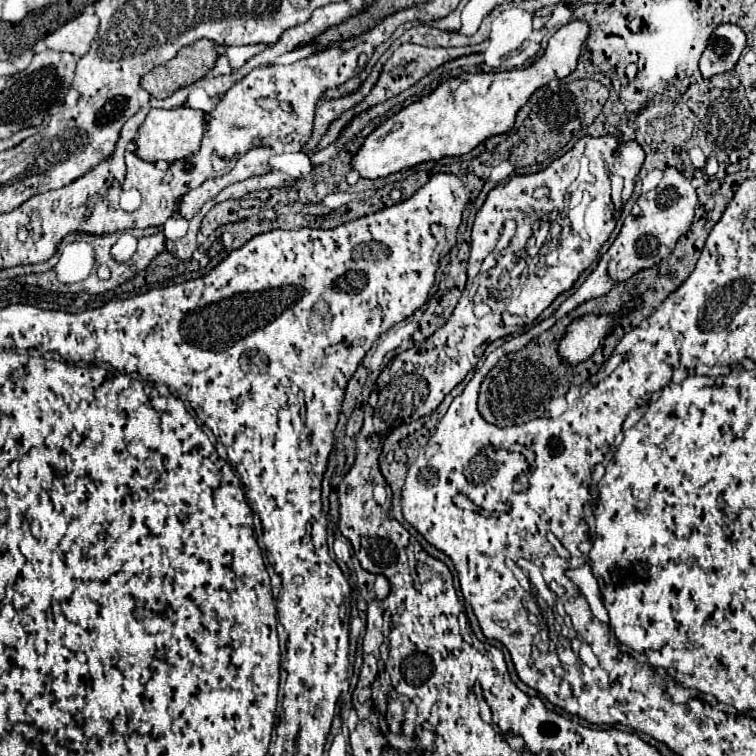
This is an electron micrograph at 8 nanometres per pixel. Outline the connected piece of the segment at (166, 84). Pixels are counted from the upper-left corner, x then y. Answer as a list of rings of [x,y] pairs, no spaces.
[[[194,40],[182,46],[172,60],[152,68],[140,80],[140,86],[152,98],[168,98],[174,90],[204,78],[214,68],[216,58],[218,58],[218,52],[214,42]]]

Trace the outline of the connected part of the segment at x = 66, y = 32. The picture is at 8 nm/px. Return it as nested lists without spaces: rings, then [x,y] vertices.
[[[92,10],[82,12],[78,18],[66,22],[46,38],[46,46],[58,52],[70,52],[82,58],[98,32],[98,16]]]

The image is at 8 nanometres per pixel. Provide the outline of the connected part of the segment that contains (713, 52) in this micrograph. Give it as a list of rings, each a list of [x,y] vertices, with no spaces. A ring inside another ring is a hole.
[[[720,24],[700,58],[700,72],[704,78],[726,72],[736,66],[742,50],[746,46],[746,34],[738,24]]]

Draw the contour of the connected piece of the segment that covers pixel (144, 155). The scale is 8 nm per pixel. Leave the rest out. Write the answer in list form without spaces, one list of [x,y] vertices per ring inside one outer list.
[[[152,108],[144,120],[144,124],[138,128],[136,142],[136,156],[146,162],[176,162],[182,158],[188,158],[200,150],[200,140],[206,126],[206,114],[202,110],[192,108],[174,108],[174,110],[160,110]]]

